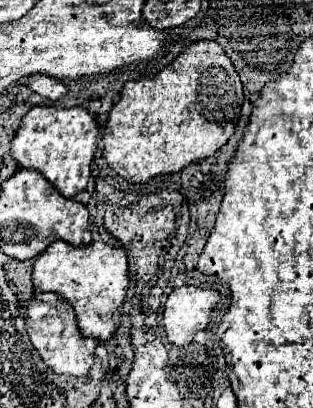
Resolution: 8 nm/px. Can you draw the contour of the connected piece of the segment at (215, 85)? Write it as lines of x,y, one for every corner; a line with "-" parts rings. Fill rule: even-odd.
215,41
191,43
157,75
125,84
121,99
109,111
109,119
103,131
103,157
123,179
131,183
141,183
161,173
177,173
193,161
211,157
227,143
239,121
241,103
243,91
239,75
223,47

